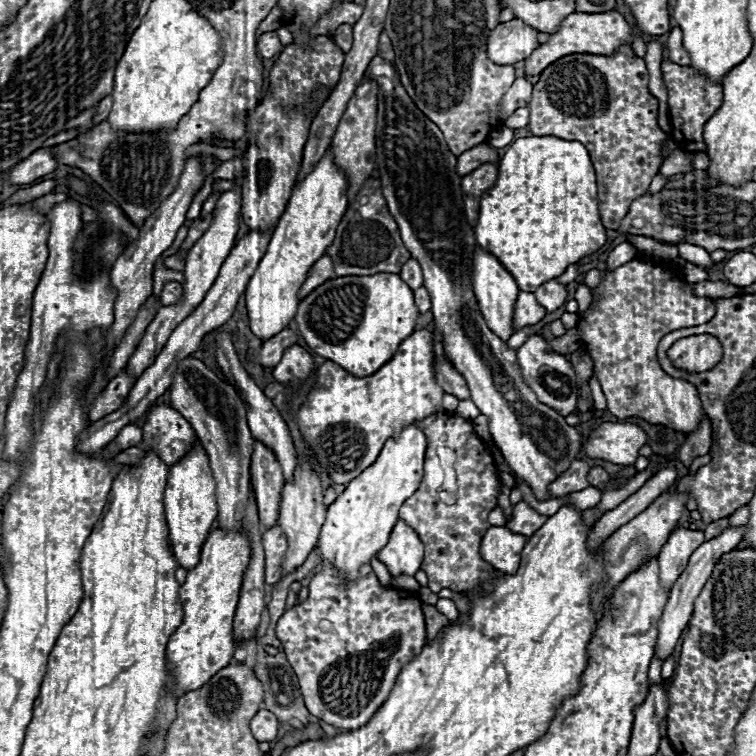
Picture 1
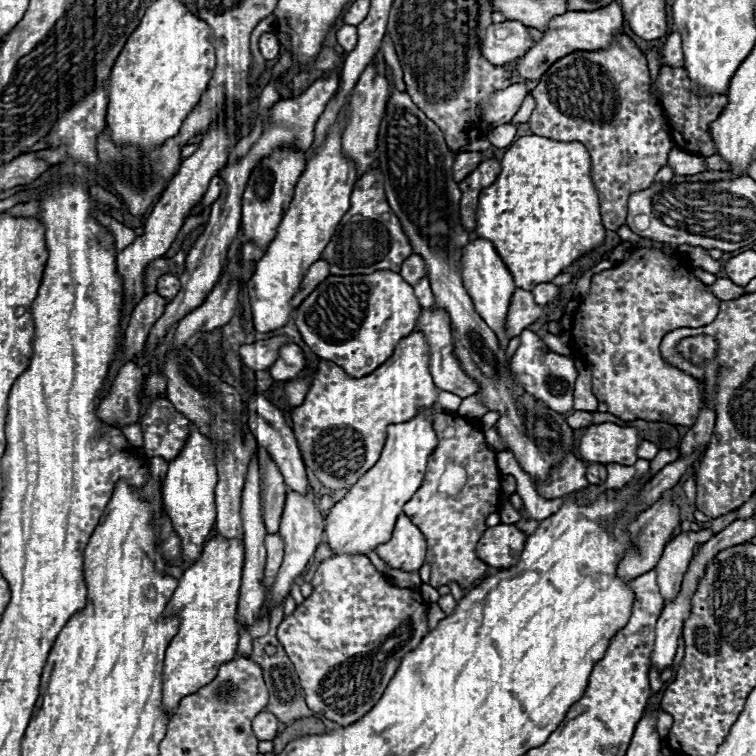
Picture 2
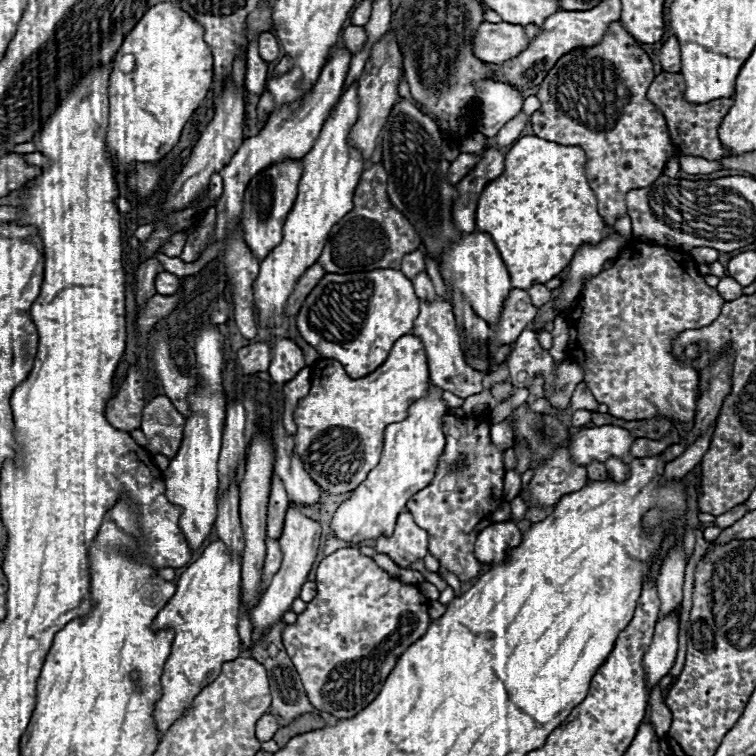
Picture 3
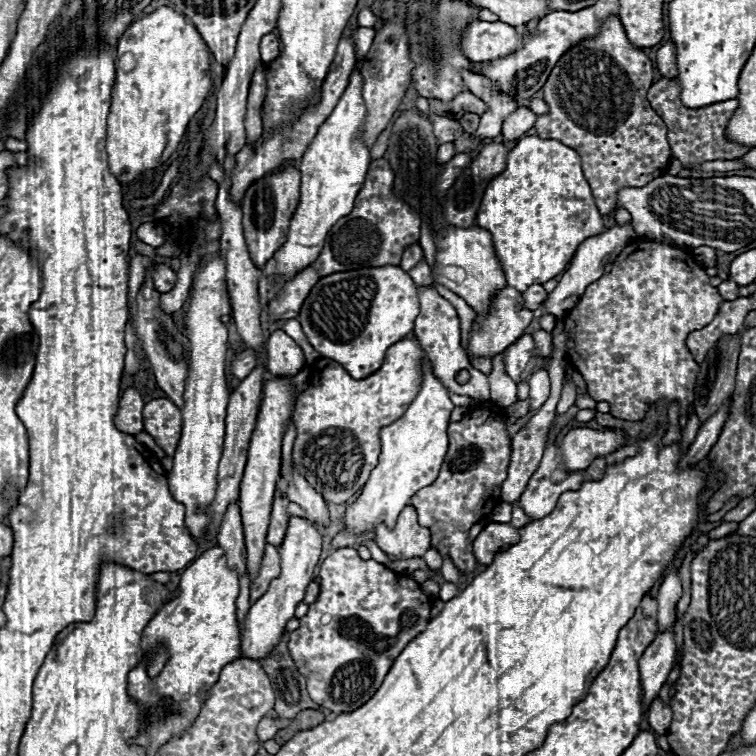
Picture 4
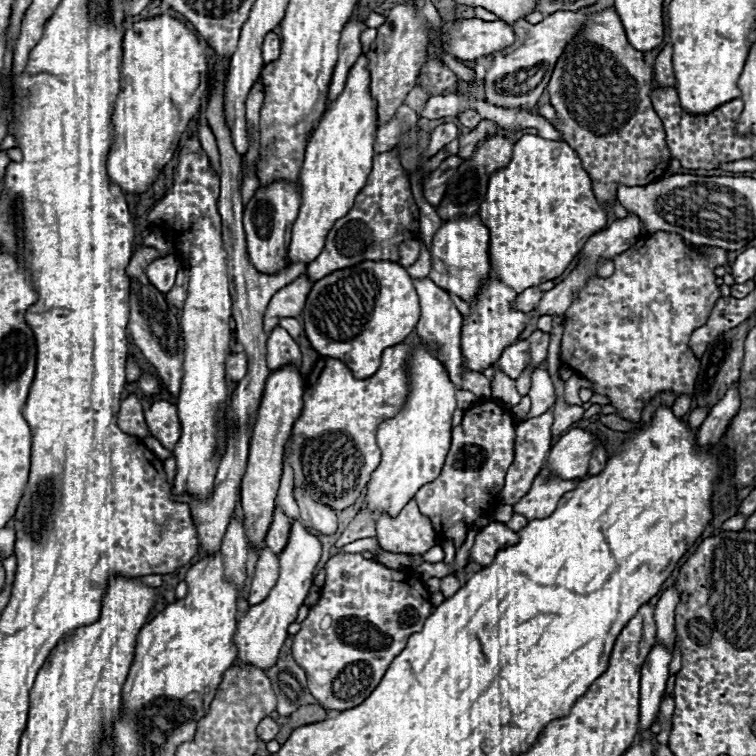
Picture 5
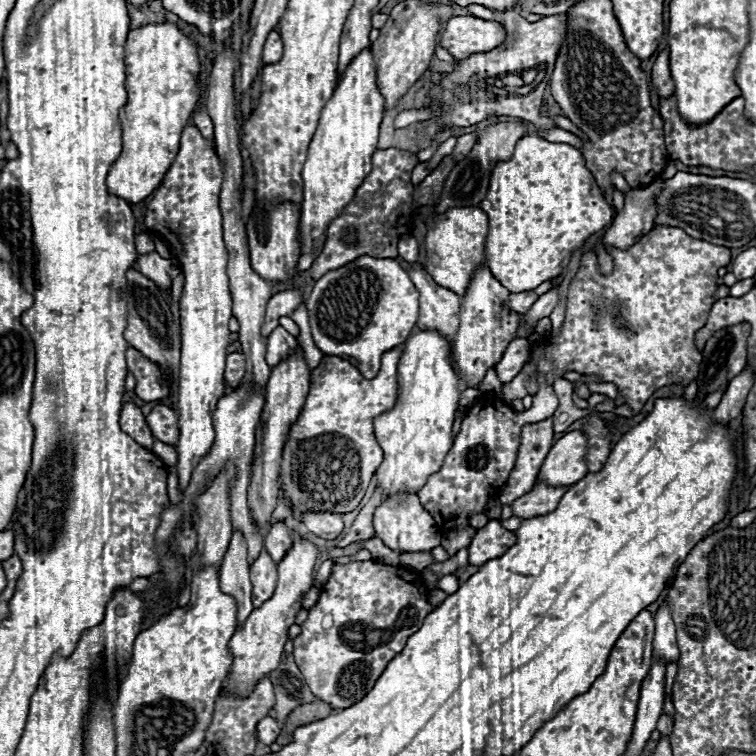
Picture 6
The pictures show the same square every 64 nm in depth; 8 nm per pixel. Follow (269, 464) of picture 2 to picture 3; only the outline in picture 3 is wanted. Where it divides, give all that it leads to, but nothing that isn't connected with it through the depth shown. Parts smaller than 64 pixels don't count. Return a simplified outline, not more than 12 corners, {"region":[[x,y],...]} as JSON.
{"region":[[274,472],[268,498],[268,538],[282,534],[288,494]]}

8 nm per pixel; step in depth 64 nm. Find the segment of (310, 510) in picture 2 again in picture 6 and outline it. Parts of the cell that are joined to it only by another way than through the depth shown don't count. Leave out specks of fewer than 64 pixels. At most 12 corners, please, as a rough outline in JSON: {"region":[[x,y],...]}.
{"region":[[298,536],[270,600],[234,632],[230,690],[278,668],[312,588],[318,548]]}

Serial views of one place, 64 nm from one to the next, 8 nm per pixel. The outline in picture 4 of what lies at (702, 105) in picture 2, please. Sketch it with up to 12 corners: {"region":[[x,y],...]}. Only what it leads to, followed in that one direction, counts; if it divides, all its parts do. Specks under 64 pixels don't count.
{"region":[[658,78],[648,102],[668,126],[684,168],[734,160],[726,140],[738,100],[688,108],[678,78]]}

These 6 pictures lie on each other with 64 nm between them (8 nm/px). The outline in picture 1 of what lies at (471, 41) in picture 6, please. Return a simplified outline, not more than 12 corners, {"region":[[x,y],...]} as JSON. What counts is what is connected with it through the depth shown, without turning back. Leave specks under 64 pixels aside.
{"region":[[514,18],[488,40],[496,64],[516,64],[540,44],[538,30]]}

